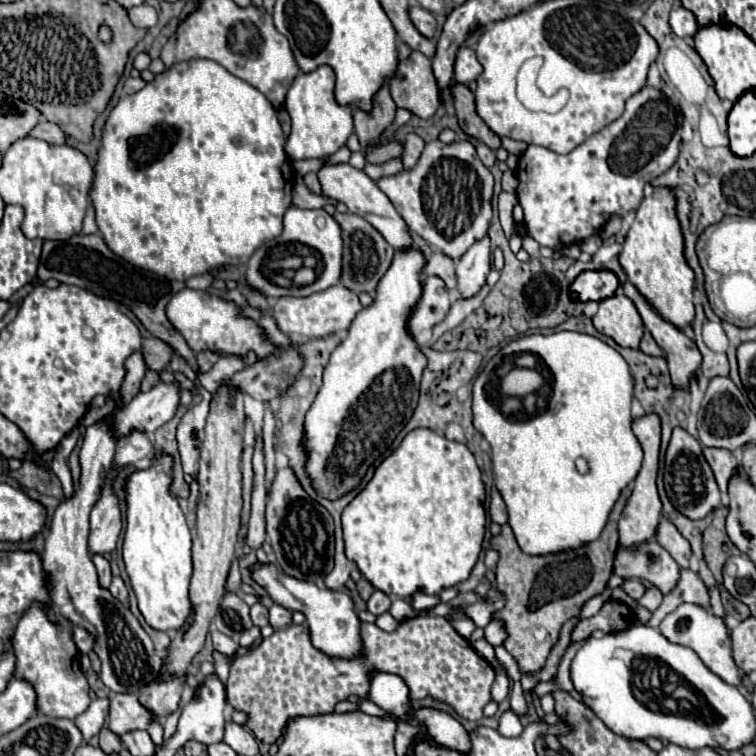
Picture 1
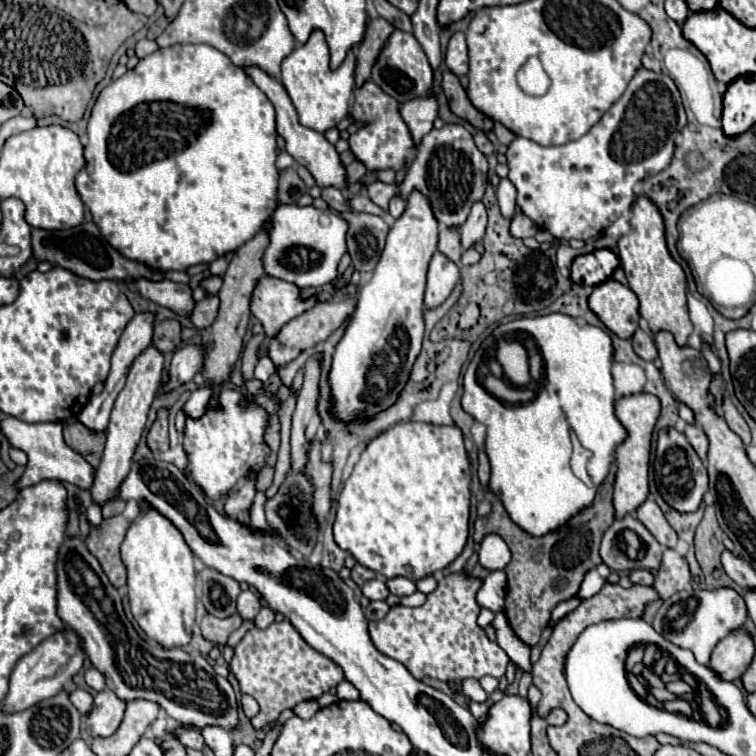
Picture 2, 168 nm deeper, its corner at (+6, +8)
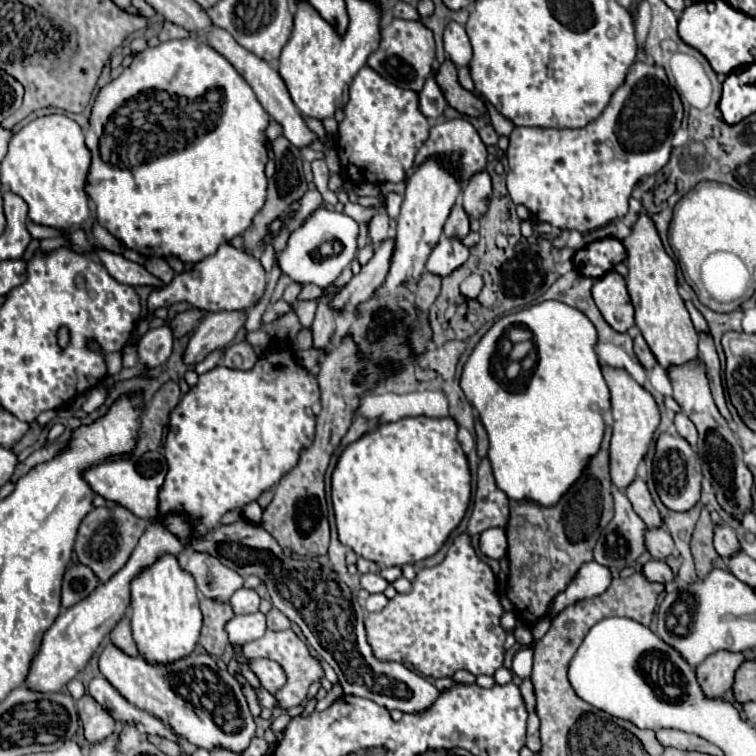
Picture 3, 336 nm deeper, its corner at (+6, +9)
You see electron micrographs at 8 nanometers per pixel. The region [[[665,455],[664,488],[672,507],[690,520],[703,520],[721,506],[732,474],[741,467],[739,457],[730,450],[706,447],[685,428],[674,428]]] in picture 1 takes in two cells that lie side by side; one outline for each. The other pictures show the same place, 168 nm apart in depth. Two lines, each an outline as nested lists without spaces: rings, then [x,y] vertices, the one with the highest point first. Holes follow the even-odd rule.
[[[674,428],[665,455],[664,488],[672,507],[690,520],[703,520],[721,506],[723,498],[714,473],[704,458],[701,441],[685,428]]]
[[[703,446],[702,450],[721,493],[726,495],[732,474],[737,472],[738,467],[741,467],[739,457],[724,448]]]

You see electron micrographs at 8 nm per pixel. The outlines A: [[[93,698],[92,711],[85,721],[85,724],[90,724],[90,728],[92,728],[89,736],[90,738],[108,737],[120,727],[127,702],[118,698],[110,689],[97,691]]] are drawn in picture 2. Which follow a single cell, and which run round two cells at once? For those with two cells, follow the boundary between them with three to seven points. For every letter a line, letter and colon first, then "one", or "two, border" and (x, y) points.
A: one

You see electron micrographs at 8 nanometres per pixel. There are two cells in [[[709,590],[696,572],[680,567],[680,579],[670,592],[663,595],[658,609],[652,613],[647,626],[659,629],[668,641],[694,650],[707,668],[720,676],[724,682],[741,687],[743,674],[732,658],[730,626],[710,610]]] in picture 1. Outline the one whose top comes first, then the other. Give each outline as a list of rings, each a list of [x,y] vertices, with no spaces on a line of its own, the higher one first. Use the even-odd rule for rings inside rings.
[[[680,567],[680,579],[670,592],[663,595],[663,600],[658,609],[652,613],[647,626],[659,629],[659,624],[667,614],[670,614],[680,604],[699,604],[706,609],[711,608],[709,590],[696,572],[689,568]]]
[[[684,602],[664,617],[659,624],[659,631],[668,641],[694,650],[706,667],[713,674],[720,676],[724,682],[741,687],[743,674],[732,658],[730,626],[726,628],[727,624],[726,620],[715,616],[711,610],[699,604]]]

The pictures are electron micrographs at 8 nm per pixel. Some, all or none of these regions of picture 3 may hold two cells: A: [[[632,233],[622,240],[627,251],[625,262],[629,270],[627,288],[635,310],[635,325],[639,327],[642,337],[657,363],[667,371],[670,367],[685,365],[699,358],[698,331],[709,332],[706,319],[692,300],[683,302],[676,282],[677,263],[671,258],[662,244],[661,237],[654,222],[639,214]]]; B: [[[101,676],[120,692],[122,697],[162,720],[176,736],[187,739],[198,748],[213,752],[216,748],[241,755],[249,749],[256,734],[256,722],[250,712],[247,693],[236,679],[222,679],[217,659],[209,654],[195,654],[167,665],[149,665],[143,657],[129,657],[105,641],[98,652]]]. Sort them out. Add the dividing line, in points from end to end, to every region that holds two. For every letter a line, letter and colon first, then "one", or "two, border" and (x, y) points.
A: two, border (685, 302), (685, 309), (690, 320), (698, 330)
B: one

